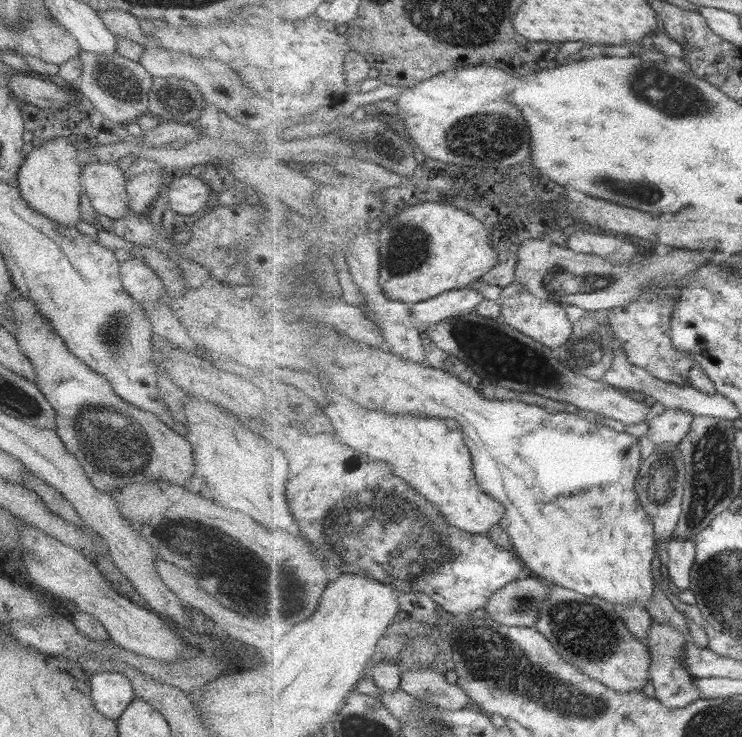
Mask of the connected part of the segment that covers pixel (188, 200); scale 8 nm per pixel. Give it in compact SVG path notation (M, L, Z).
M179 172L170 185L168 209L190 216L204 209L210 200L210 186L202 179Z

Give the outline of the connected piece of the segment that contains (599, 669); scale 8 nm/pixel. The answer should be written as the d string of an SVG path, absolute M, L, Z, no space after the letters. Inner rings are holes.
M553 584L547 604L543 606L537 628L553 642L564 660L576 664L588 676L600 679L622 695L630 691L644 691L651 679L654 656L647 642L633 633L627 622L619 615L616 605L599 596L586 596L581 592Z

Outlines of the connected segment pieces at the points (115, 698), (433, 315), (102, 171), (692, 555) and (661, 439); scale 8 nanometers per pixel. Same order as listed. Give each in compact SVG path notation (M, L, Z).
M104 671L89 676L93 704L104 716L117 721L135 699L132 681L121 672Z
M460 289L442 293L433 299L412 304L421 328L427 329L443 320L478 312L486 296L478 290Z
M116 163L82 164L81 182L95 212L112 220L120 220L135 212L128 207L124 171Z
M674 536L666 543L670 556L667 568L671 580L680 590L690 589L693 583L692 571L699 553L697 539L686 540Z
M667 409L650 422L648 437L657 446L681 444L692 430L695 417L682 409Z

